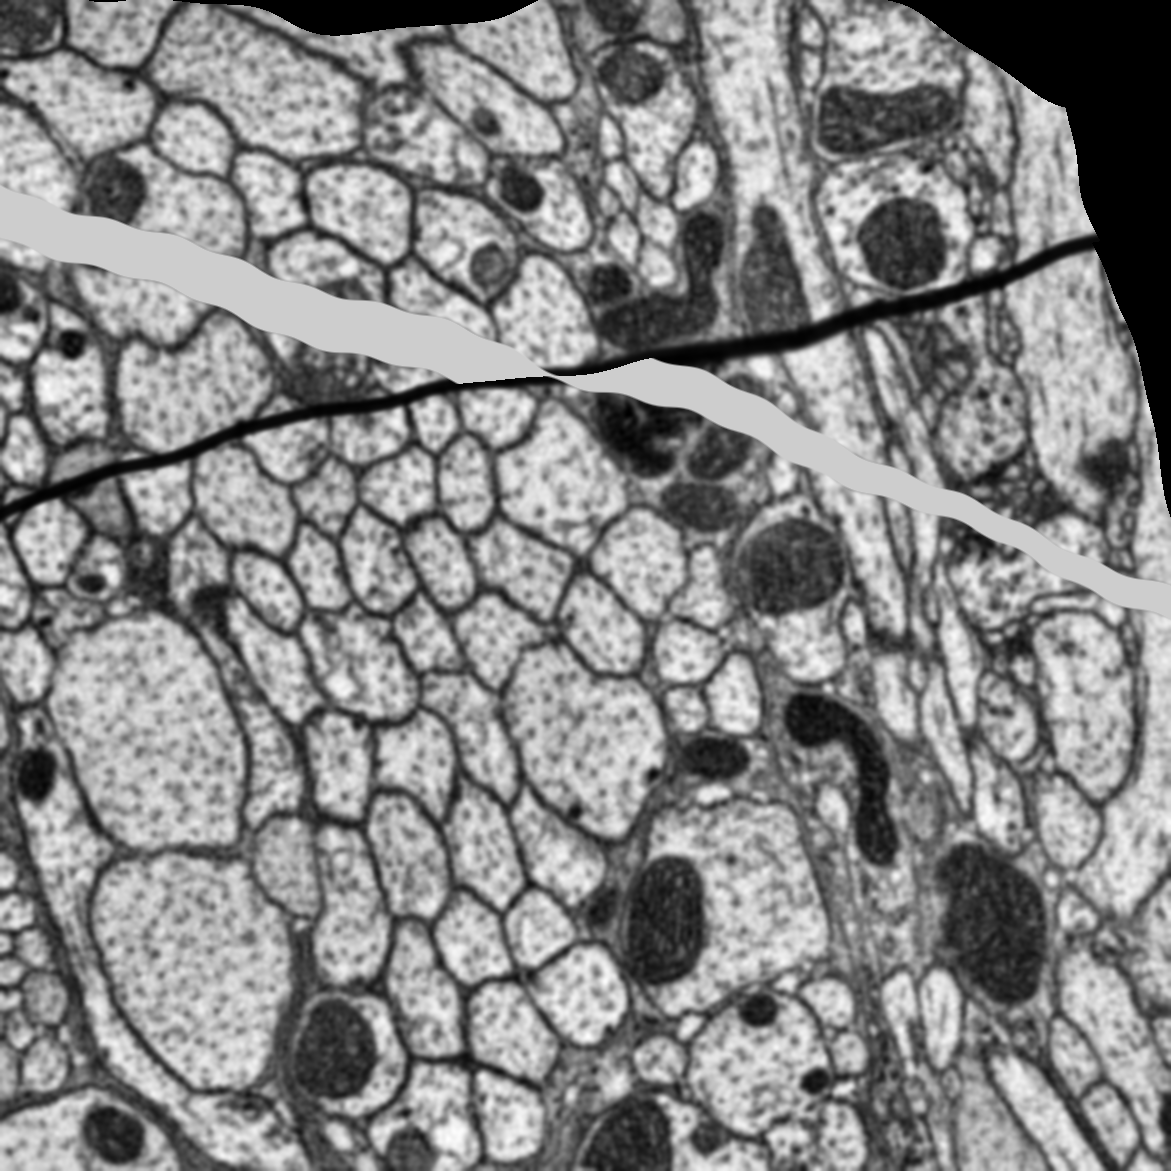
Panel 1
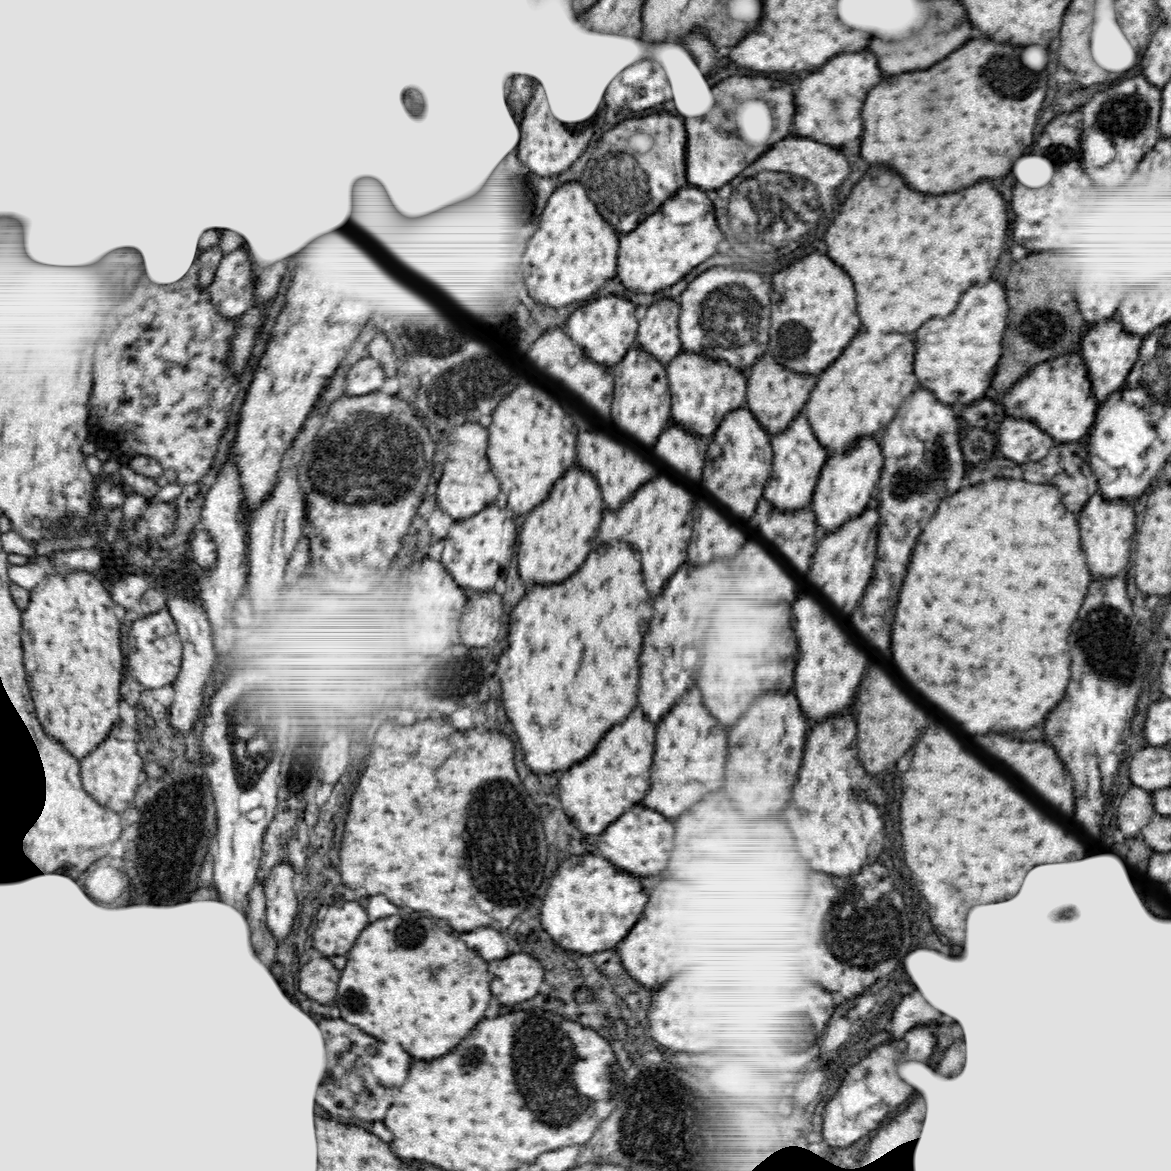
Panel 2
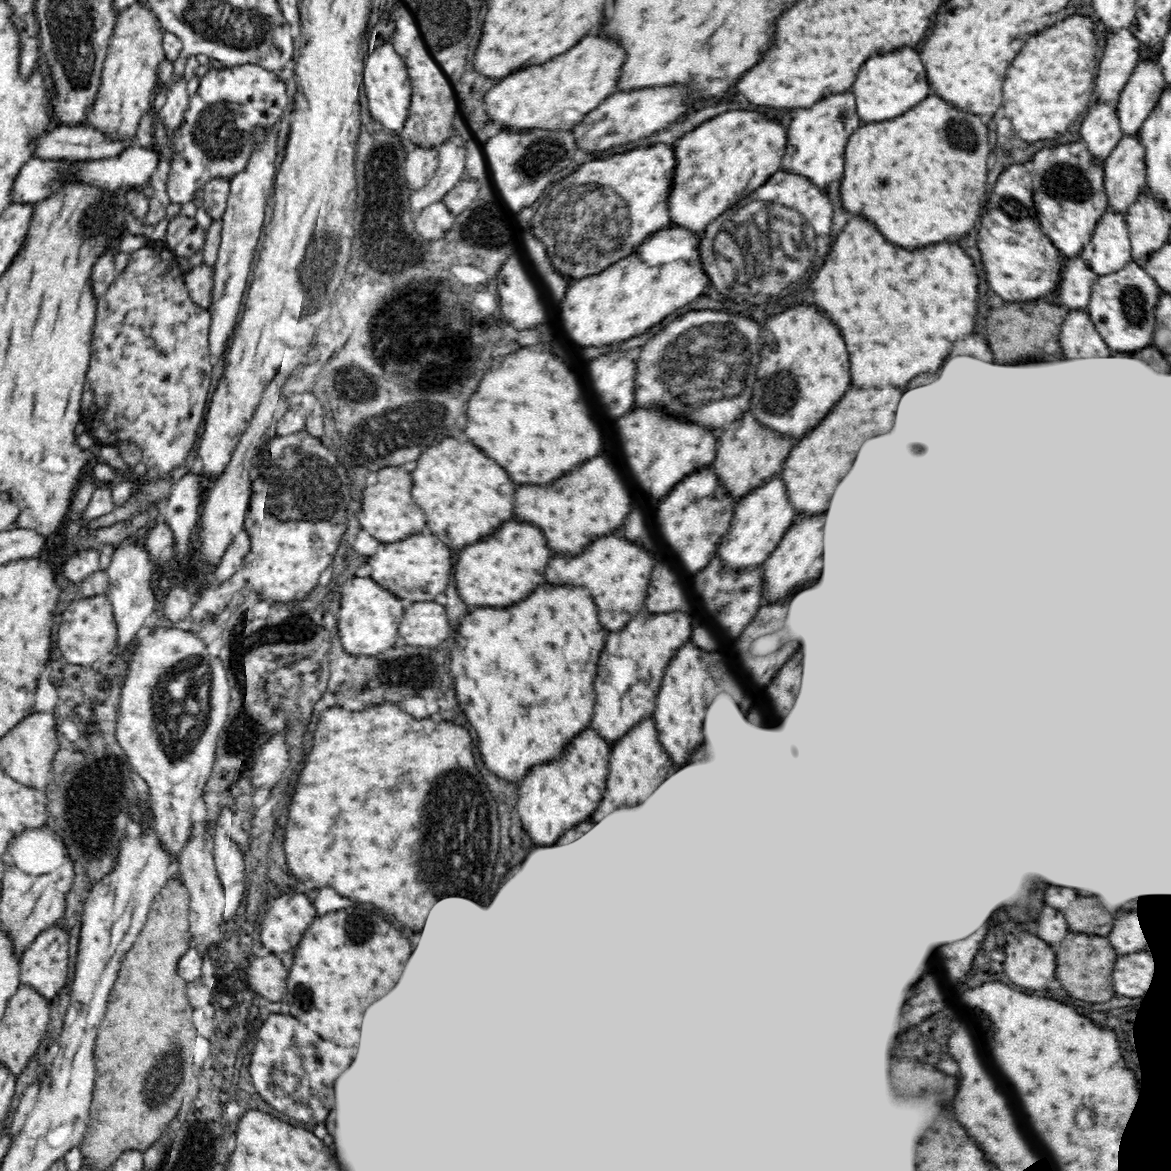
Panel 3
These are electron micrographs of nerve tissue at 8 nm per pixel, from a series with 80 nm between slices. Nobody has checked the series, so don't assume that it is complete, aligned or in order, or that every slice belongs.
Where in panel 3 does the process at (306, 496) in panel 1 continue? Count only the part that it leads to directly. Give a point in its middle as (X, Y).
(749, 457)

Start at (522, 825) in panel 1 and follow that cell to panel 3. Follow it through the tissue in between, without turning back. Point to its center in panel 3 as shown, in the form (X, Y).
(556, 797)

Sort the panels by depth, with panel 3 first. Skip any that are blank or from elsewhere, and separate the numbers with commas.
3, 2, 1

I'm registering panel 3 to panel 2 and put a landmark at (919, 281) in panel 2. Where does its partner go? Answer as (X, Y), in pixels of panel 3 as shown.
(906, 328)

